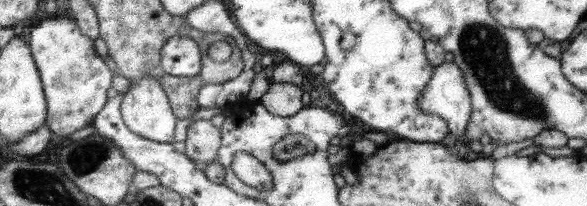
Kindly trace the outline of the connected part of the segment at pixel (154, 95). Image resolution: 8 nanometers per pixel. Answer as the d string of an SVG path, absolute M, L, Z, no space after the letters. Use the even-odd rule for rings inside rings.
M146 75L138 83L130 85L130 89L128 89L126 97L124 97L124 103L122 103L122 115L124 115L126 125L134 133L138 133L138 135L142 135L146 139L152 139L156 143L174 143L178 115L174 111L174 105L170 101L170 95L166 93L162 81L156 79L154 75Z

